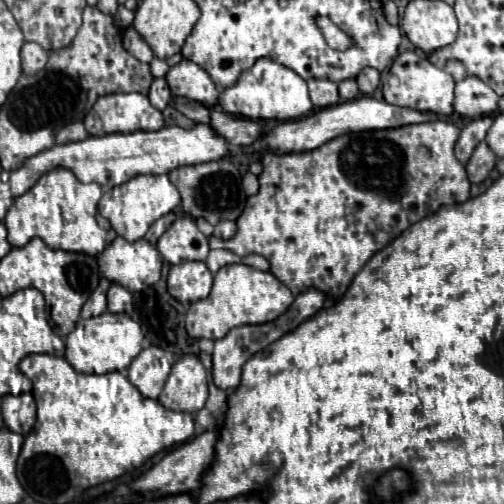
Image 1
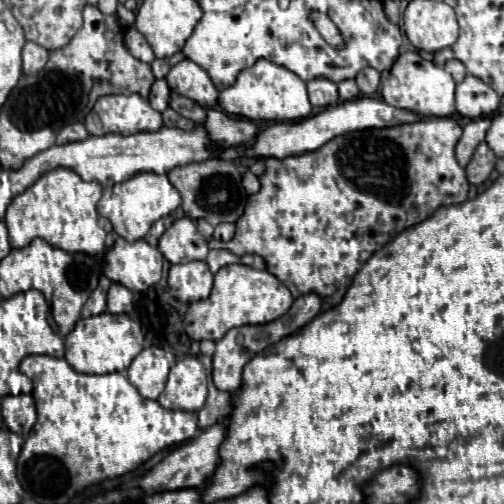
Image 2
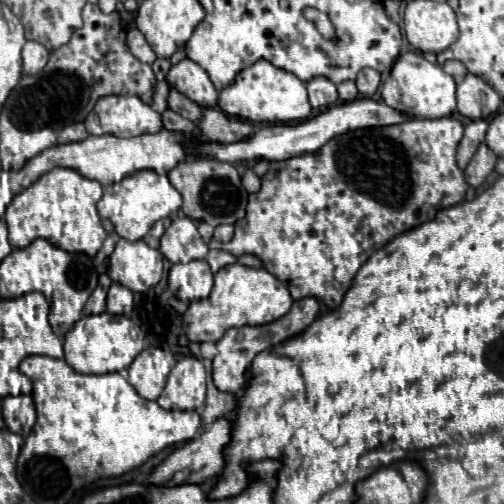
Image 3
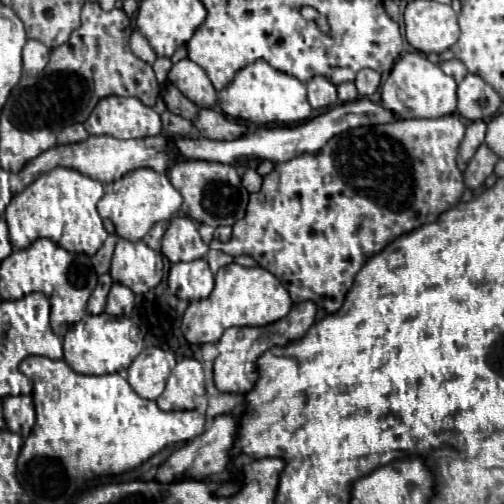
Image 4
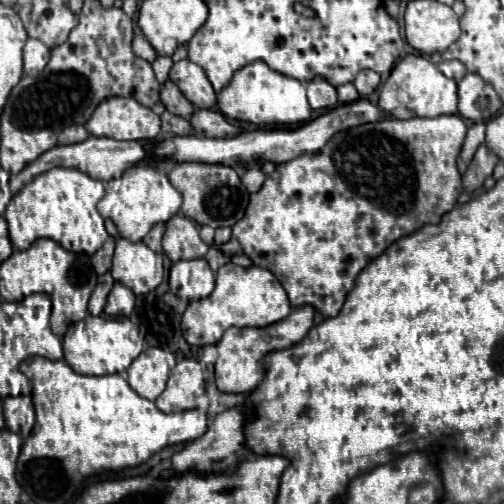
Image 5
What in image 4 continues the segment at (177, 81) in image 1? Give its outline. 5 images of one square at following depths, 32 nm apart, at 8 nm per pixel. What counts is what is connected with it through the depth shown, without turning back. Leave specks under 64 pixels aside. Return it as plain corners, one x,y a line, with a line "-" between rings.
180,60
168,72
168,82
174,84
186,98
190,98
198,108
216,106
216,90
206,76
206,72
192,60

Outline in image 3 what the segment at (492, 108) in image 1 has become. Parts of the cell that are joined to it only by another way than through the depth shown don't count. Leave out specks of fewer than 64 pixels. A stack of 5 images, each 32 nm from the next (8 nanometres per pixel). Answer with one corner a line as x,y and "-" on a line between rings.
466,74
466,78
456,86
456,102
458,102
458,112
462,116
478,120
494,116
494,112
502,104
502,98
482,78

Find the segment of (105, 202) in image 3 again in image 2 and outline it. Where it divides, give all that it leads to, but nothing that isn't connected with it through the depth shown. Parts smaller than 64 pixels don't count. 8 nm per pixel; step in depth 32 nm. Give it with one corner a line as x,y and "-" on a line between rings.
136,174
132,178
128,178
122,184
116,184
112,188
106,188
100,202
98,202
98,214
104,218
108,218
114,226
114,232
122,238
126,238
128,242
140,240
146,236
146,232
150,230
150,226
172,214
178,206
180,206
180,194
178,190
170,184
168,176
160,176
160,174

